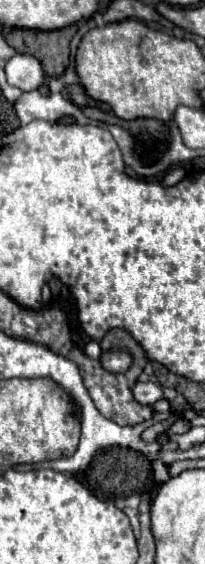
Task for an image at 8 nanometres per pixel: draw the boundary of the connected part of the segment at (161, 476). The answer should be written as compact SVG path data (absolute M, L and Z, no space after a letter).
M154 462L152 464L152 476L154 476L154 482L156 484L164 484L164 482L170 480L168 470L166 470L166 464L162 464L162 462Z

